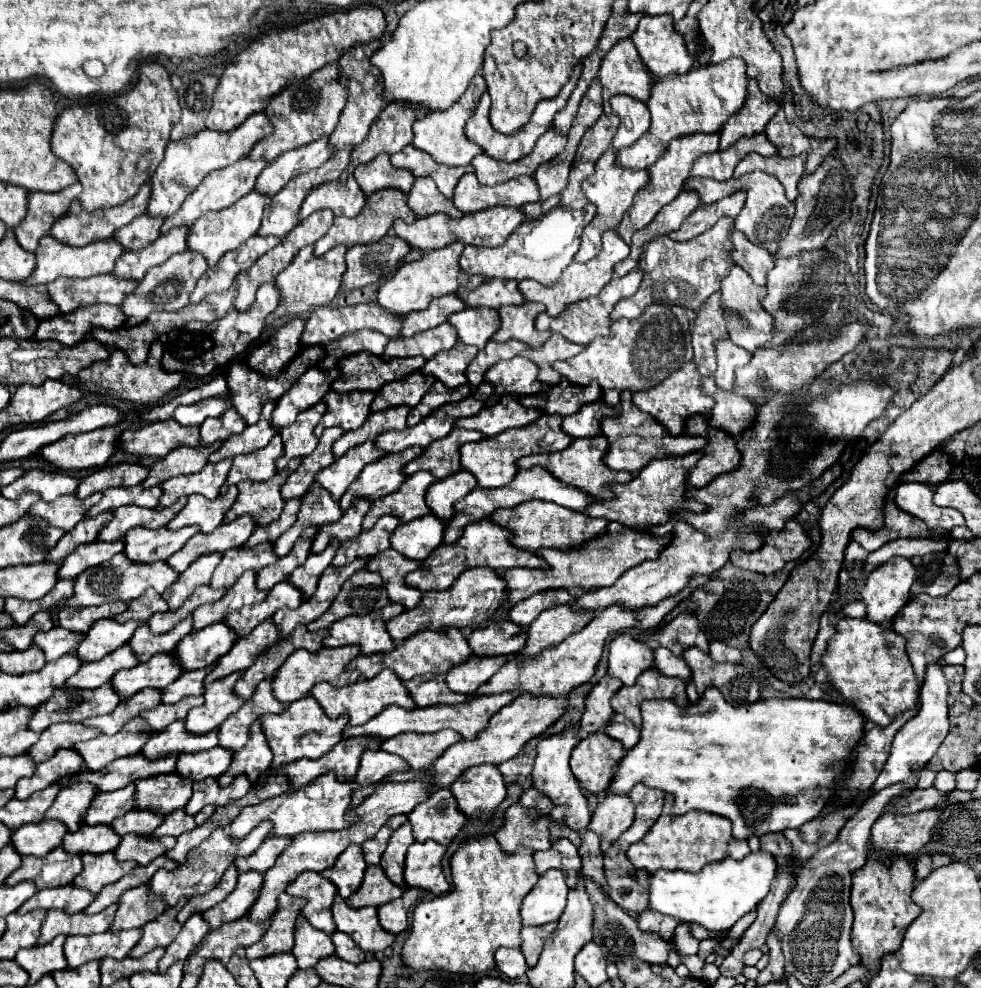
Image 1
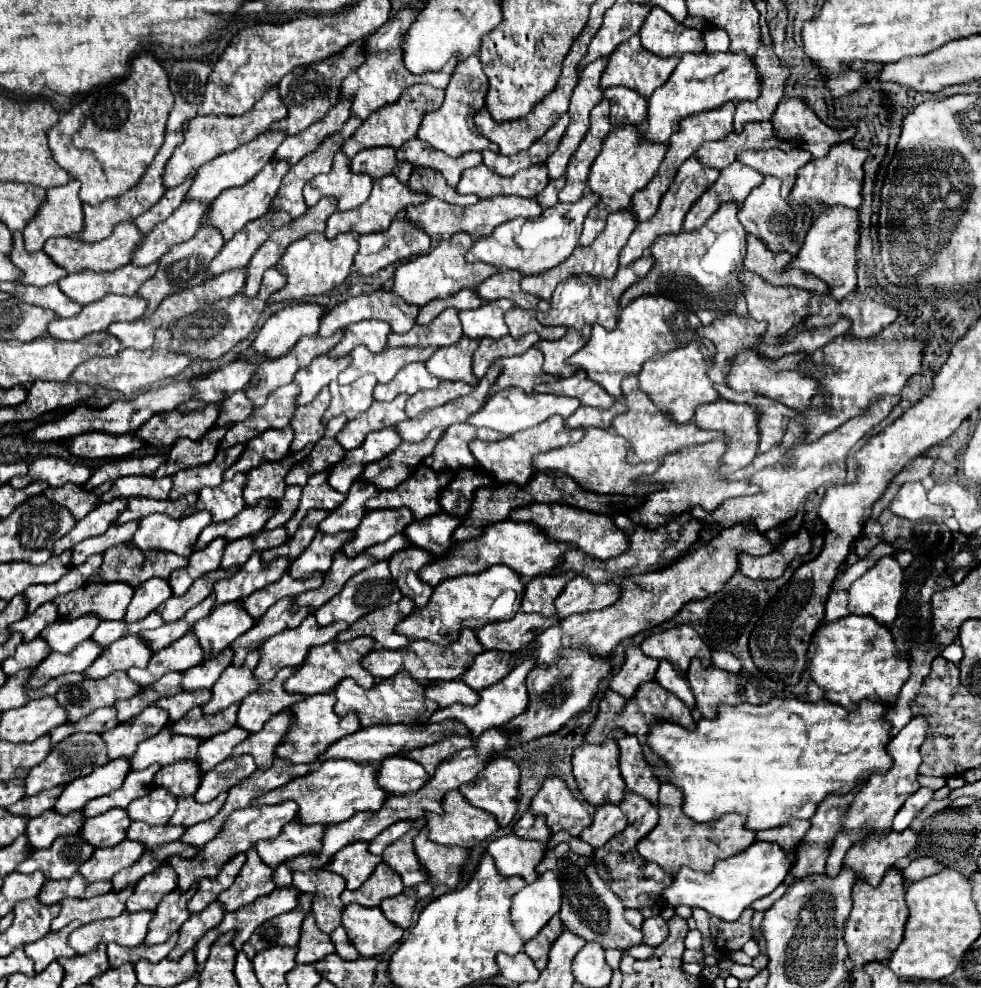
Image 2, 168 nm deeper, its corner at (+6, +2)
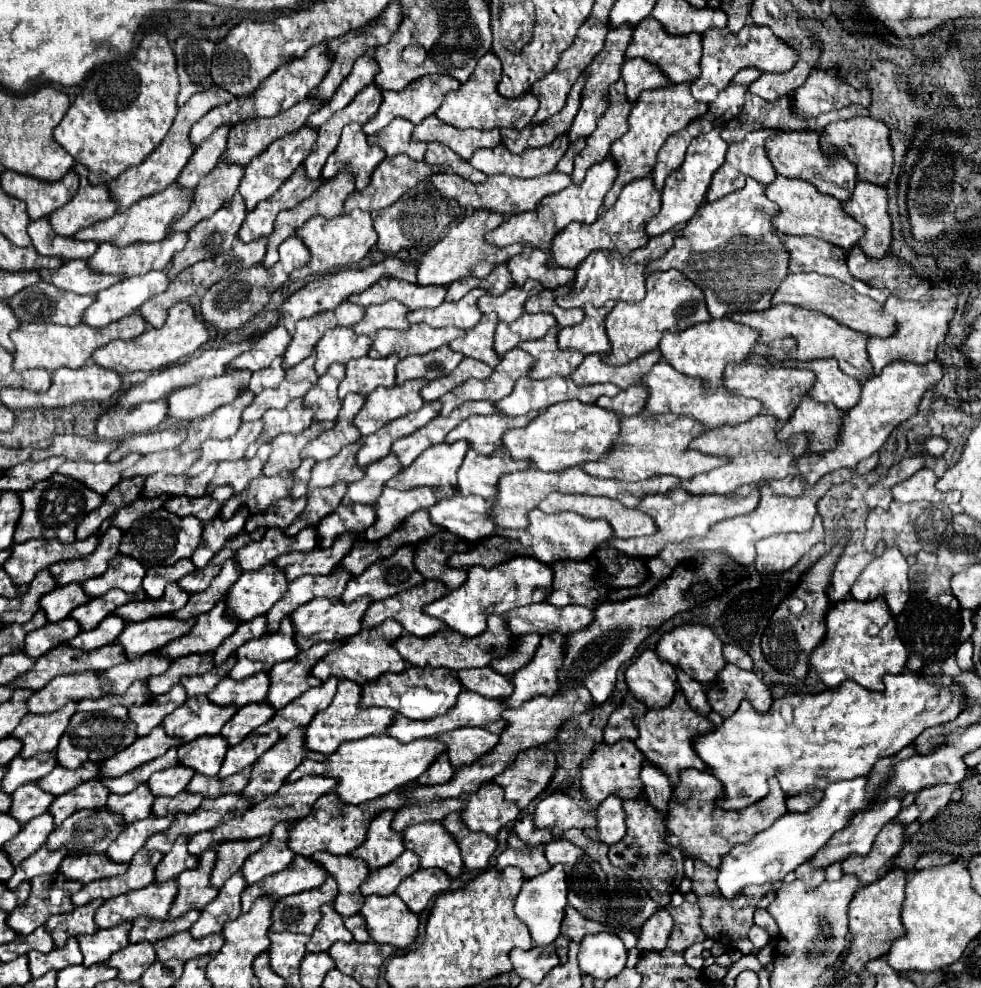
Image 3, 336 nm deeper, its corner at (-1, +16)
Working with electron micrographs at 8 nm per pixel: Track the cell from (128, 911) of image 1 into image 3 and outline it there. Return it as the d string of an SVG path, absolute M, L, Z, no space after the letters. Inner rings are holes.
M179 836L179 840L175 840L171 852L167 852L163 856L163 860L159 862L159 866L155 870L157 872L157 882L177 878L181 872L191 870L199 864L199 856L195 856L187 850L187 842L189 842L187 836Z

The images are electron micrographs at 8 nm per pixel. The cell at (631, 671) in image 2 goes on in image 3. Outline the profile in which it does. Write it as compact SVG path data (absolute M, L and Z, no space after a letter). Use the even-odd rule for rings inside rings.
M645 650L627 670L627 684L635 698L647 708L665 708L677 692L675 668L661 662L653 650Z

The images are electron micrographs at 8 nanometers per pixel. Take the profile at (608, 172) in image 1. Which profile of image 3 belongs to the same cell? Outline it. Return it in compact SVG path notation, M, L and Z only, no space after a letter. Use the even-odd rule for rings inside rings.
M683 82L683 84L673 84L673 86L641 92L641 96L637 98L637 102L631 110L631 116L629 116L629 132L611 146L611 156L615 158L617 166L619 166L619 176L617 176L613 188L605 196L605 206L607 208L615 204L617 196L623 190L625 184L629 184L635 178L643 178L653 170L655 156L657 156L659 148L663 146L663 142L671 134L683 130L691 120L695 120L695 118L699 118L707 112L709 106L701 100L695 100L691 96L689 86L691 86L689 82Z

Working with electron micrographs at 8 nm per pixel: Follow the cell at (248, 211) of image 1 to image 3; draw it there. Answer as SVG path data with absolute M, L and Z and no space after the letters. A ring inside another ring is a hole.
M291 134L287 138L275 140L273 144L269 144L269 148L263 154L255 156L255 160L247 164L243 182L239 186L239 192L247 204L247 210L253 210L261 200L271 198L279 190L279 186L297 170L297 166L303 164L307 154L311 152L311 146L313 146L313 138L295 138L295 134Z

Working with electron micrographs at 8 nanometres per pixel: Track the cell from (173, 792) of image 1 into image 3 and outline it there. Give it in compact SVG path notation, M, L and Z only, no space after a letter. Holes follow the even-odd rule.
M221 734L201 736L179 746L179 764L189 766L199 774L215 776L223 764L227 750L229 742Z

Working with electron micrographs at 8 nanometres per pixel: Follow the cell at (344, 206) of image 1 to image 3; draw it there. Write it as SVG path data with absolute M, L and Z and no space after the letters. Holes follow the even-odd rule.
M351 122L343 128L341 140L337 148L331 152L323 166L323 180L333 178L337 172L347 170L355 176L357 190L363 190L369 184L373 168L385 158L385 152L377 144L367 144L367 134L363 132L363 126L357 122Z

